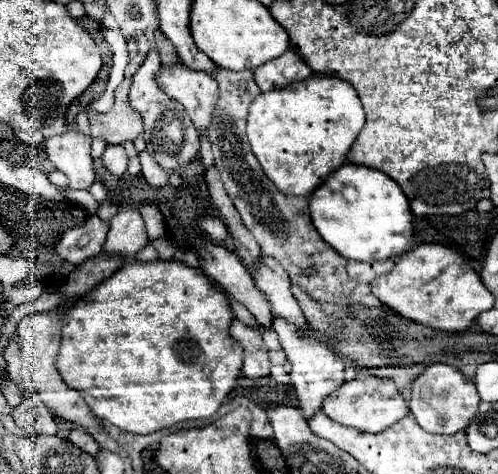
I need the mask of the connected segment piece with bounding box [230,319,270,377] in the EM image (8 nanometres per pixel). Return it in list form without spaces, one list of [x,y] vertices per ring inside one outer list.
[[[234,319],[230,333],[234,335],[234,339],[238,339],[244,345],[246,357],[244,357],[244,375],[248,377],[270,377],[270,357],[268,357],[268,349],[262,343],[262,337],[246,327],[244,323],[240,323],[238,319]]]

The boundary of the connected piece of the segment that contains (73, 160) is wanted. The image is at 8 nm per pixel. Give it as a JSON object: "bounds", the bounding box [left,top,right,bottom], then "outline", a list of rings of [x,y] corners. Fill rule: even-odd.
{"bounds":[46,129,96,189],"outline":[[[68,129],[58,137],[46,139],[46,155],[58,171],[62,171],[72,189],[88,189],[96,175],[90,163],[90,139],[76,129]]]}

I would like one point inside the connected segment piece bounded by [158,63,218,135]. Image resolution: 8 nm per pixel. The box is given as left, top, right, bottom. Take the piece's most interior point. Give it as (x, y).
(197, 93)

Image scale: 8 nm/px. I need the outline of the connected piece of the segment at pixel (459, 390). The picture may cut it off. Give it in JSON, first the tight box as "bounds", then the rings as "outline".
{"bounds":[410,363,480,433],"outline":[[[430,363],[424,371],[412,381],[412,397],[410,411],[416,417],[418,425],[428,433],[458,433],[466,431],[474,415],[478,413],[480,397],[472,379],[468,379],[462,371],[446,363]]]}

